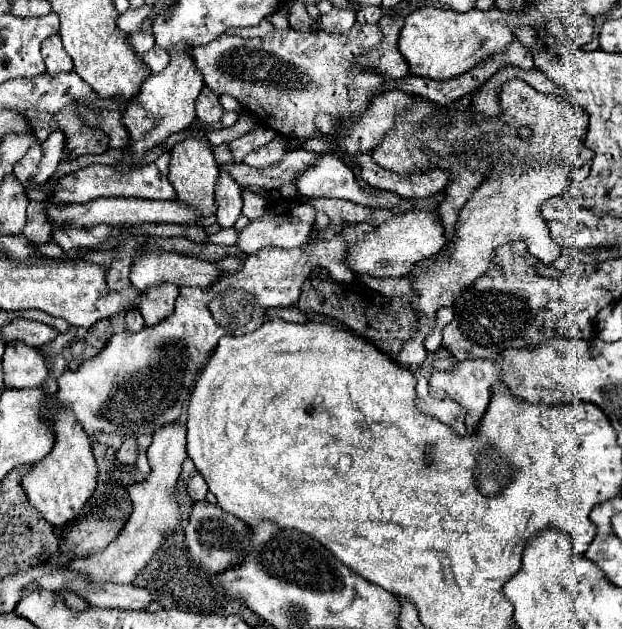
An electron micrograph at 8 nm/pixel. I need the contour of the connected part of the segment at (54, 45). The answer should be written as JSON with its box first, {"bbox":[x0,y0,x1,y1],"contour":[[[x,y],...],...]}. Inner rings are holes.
{"bbox":[41,35,73,75],"contour":[[[51,35],[49,39],[45,39],[45,43],[41,47],[41,53],[43,53],[49,75],[73,69],[73,59],[63,49],[63,43],[61,43],[59,35]]]}

